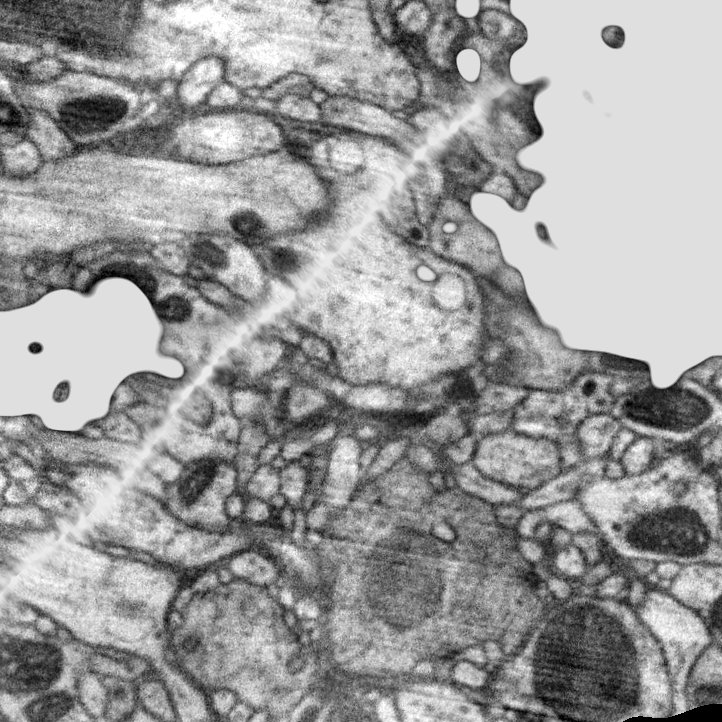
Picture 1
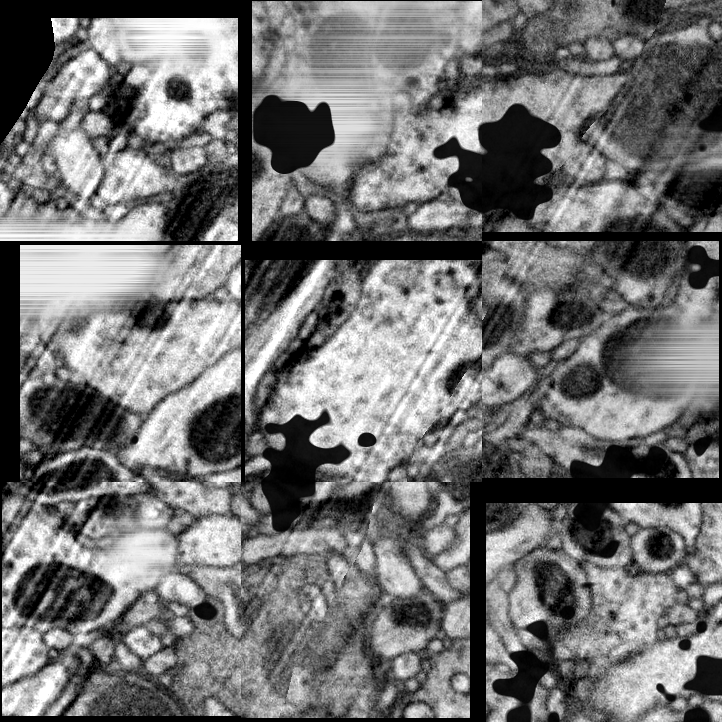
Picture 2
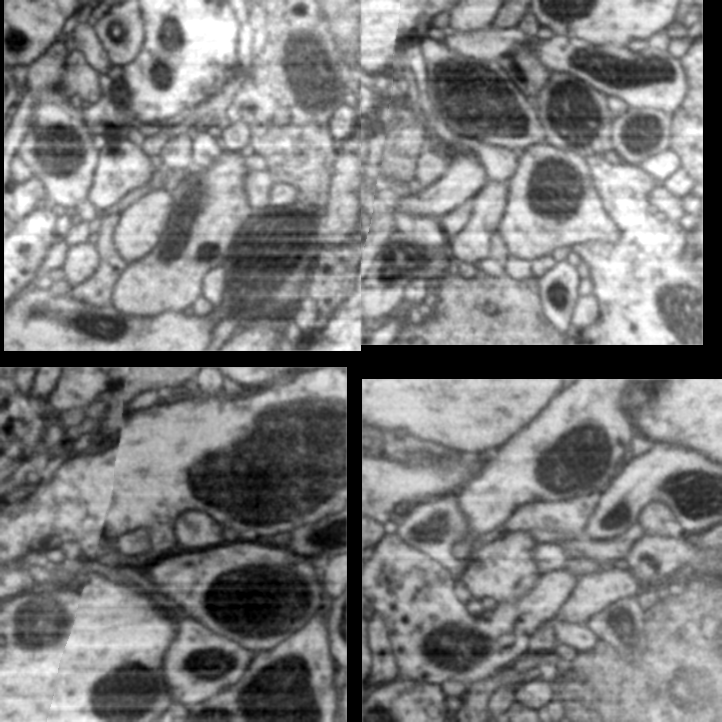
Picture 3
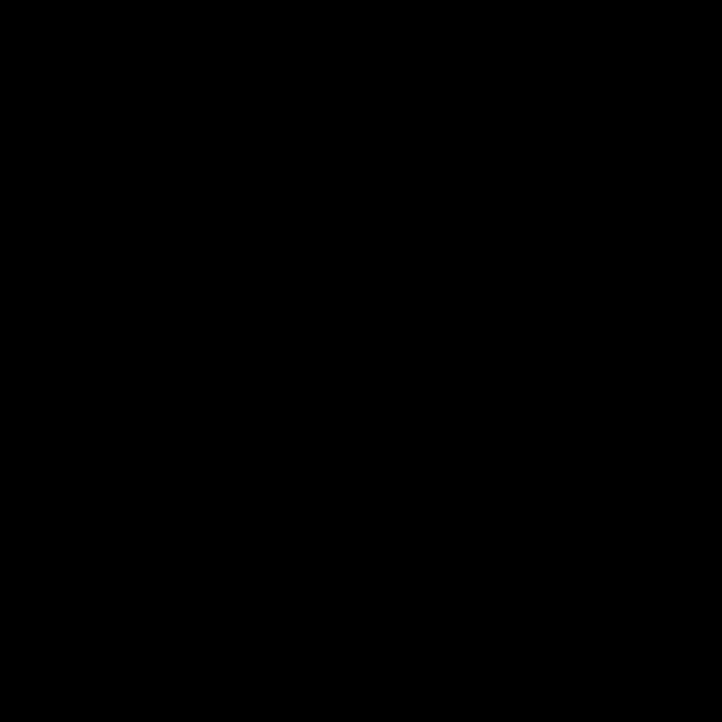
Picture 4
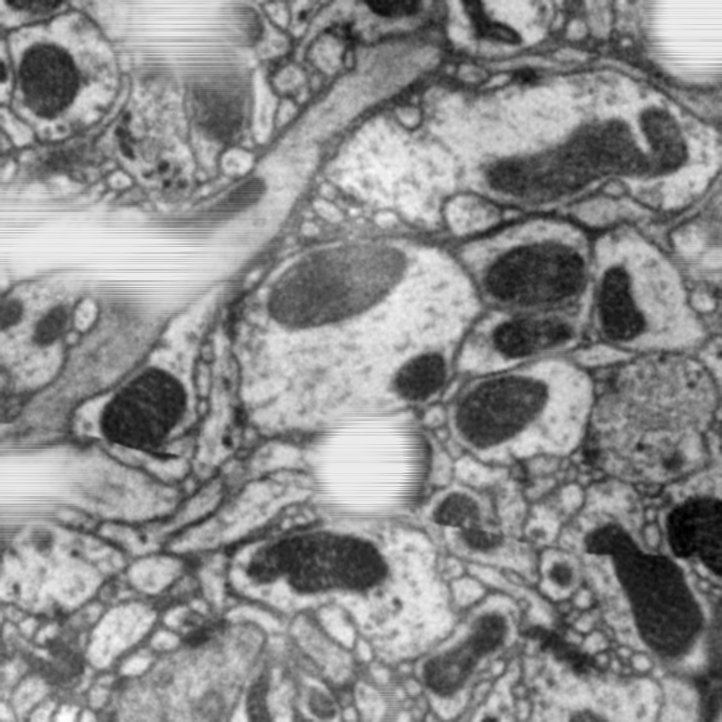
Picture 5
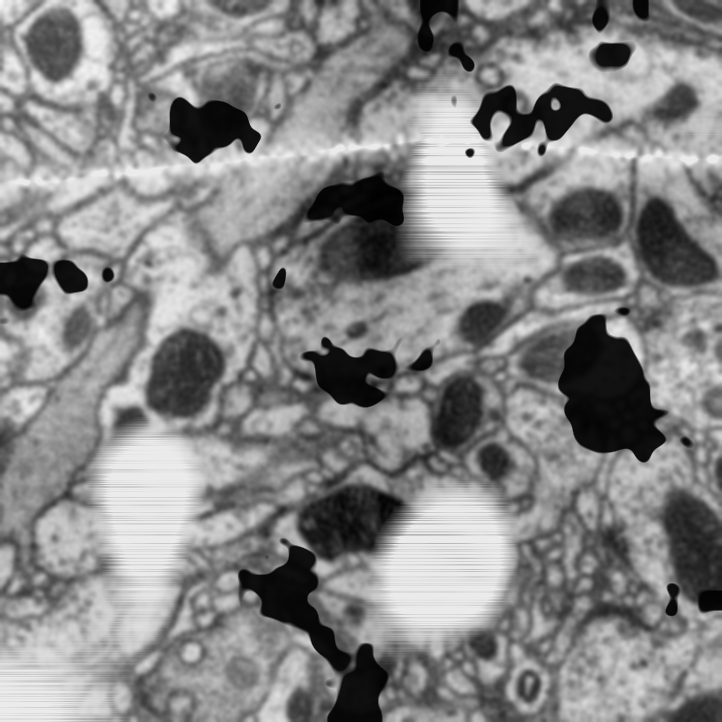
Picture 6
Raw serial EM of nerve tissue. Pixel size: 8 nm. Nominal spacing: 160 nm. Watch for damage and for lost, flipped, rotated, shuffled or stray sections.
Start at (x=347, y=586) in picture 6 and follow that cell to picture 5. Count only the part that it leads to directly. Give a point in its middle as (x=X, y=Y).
(x=336, y=623)

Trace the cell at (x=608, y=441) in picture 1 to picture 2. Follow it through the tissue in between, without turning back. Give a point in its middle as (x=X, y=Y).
(x=151, y=514)

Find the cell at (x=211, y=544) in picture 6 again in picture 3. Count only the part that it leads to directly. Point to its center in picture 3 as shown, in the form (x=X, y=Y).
(x=434, y=639)

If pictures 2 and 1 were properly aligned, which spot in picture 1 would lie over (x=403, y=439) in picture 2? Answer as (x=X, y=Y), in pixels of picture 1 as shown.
(x=331, y=331)

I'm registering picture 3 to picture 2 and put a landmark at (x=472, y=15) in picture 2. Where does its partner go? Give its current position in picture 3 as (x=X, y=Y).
(x=61, y=376)

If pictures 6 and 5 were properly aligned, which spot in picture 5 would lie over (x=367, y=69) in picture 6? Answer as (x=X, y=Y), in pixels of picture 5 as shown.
(x=353, y=111)

